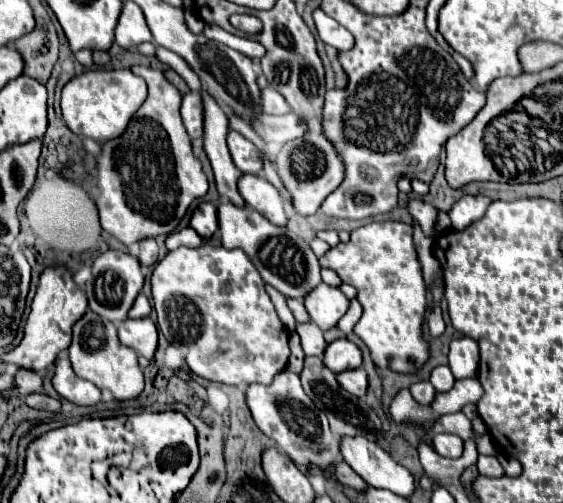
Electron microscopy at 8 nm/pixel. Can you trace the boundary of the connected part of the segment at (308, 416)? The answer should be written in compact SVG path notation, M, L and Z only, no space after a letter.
M285 369L277 373L277 377L273 377L269 387L249 387L245 399L257 427L267 437L271 437L277 443L277 447L283 453L287 453L299 469L305 469L309 463L327 469L337 459L339 441L329 431L327 417L321 413L321 409L315 407L315 403L305 393L297 373Z

